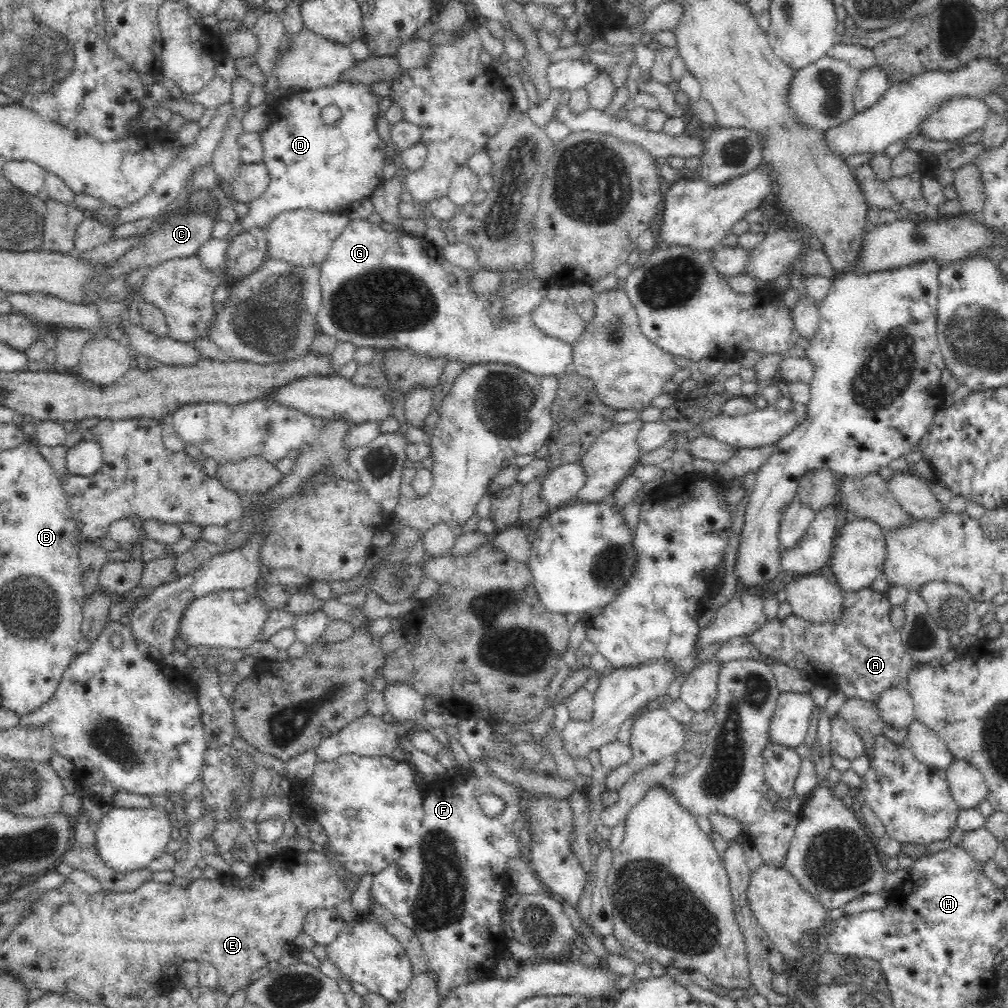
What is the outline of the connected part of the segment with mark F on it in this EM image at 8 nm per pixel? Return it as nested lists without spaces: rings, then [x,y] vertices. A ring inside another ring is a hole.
[[[466,773],[462,780],[446,776],[443,782],[427,782],[423,793],[423,817],[419,828],[419,843],[411,846],[388,868],[374,876],[371,885],[372,897],[390,910],[396,919],[404,923],[421,942],[425,952],[425,972],[433,976],[436,994],[444,1000],[454,988],[471,981],[494,978],[493,967],[502,959],[506,950],[507,936],[502,925],[504,896],[513,885],[506,872],[506,864],[512,858],[527,861],[527,851],[520,842],[514,824],[521,818],[526,790],[515,783],[504,781],[494,773],[476,777]],[[482,794],[494,794],[504,802],[504,810],[496,816],[487,816],[478,798]]]

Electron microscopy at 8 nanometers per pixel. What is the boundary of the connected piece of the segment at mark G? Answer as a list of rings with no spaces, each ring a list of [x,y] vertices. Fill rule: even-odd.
[[[356,219],[350,221],[346,230],[342,232],[336,240],[334,240],[332,247],[326,260],[321,263],[320,270],[320,287],[322,287],[322,302],[320,304],[320,310],[318,316],[315,320],[320,323],[320,329],[322,332],[329,334],[338,338],[339,341],[348,341],[356,344],[356,347],[361,346],[371,346],[374,349],[404,349],[410,350],[413,354],[435,357],[438,355],[444,355],[448,357],[448,360],[452,358],[458,358],[458,360],[463,360],[464,364],[476,364],[483,362],[499,362],[506,364],[515,364],[516,366],[522,368],[523,371],[529,372],[534,376],[541,377],[554,377],[557,378],[561,374],[571,370],[573,360],[572,360],[572,350],[573,345],[564,340],[560,340],[555,336],[549,336],[545,332],[538,330],[530,320],[529,313],[522,314],[518,316],[516,320],[503,320],[501,316],[501,308],[503,305],[503,298],[498,299],[496,292],[490,294],[490,296],[474,296],[470,289],[468,288],[468,281],[470,280],[471,272],[466,272],[465,270],[458,269],[458,267],[448,263],[442,256],[442,252],[439,248],[435,247],[430,241],[426,240],[424,237],[414,237],[410,234],[403,235],[402,233],[388,232],[383,230],[379,225],[369,222],[366,219]]]

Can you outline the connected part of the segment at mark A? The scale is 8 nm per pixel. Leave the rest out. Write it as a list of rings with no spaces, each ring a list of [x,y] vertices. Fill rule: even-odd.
[[[871,587],[850,593],[844,591],[845,610],[843,618],[836,623],[812,624],[795,615],[784,620],[770,618],[757,632],[748,635],[746,641],[761,655],[782,663],[791,669],[800,671],[803,676],[812,680],[815,685],[830,687],[844,692],[847,698],[858,698],[876,703],[886,689],[903,686],[910,670],[917,665],[902,647],[901,634],[892,625],[890,610],[892,606],[886,593],[874,591]]]

